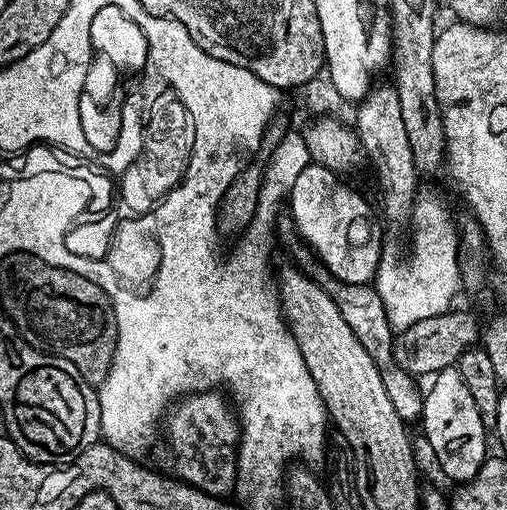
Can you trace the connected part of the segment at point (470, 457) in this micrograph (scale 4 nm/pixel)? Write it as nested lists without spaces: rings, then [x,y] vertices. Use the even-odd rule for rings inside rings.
[[[456,367],[444,368],[432,377],[429,392],[424,393],[425,405],[421,411],[420,427],[425,427],[425,440],[437,455],[437,464],[456,482],[468,482],[476,476],[487,459],[485,432],[487,426],[479,414],[467,382],[457,373]]]

